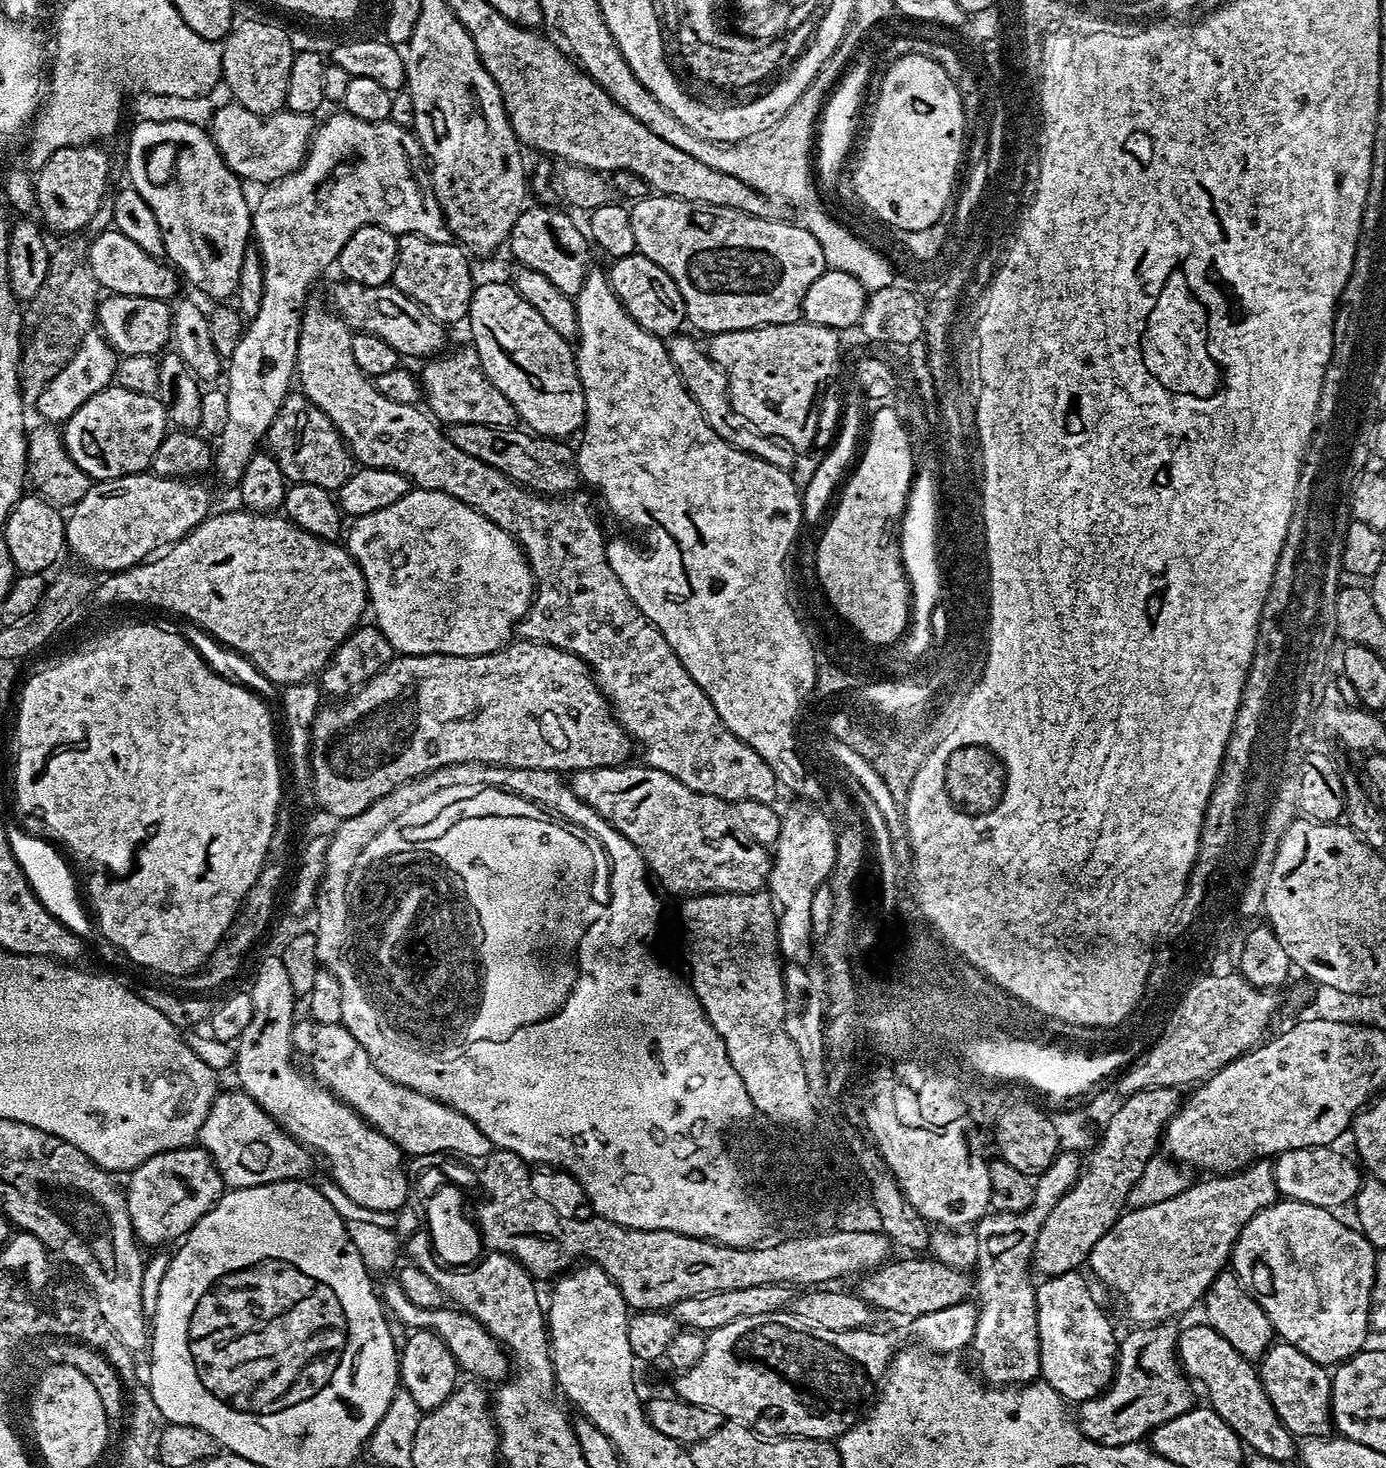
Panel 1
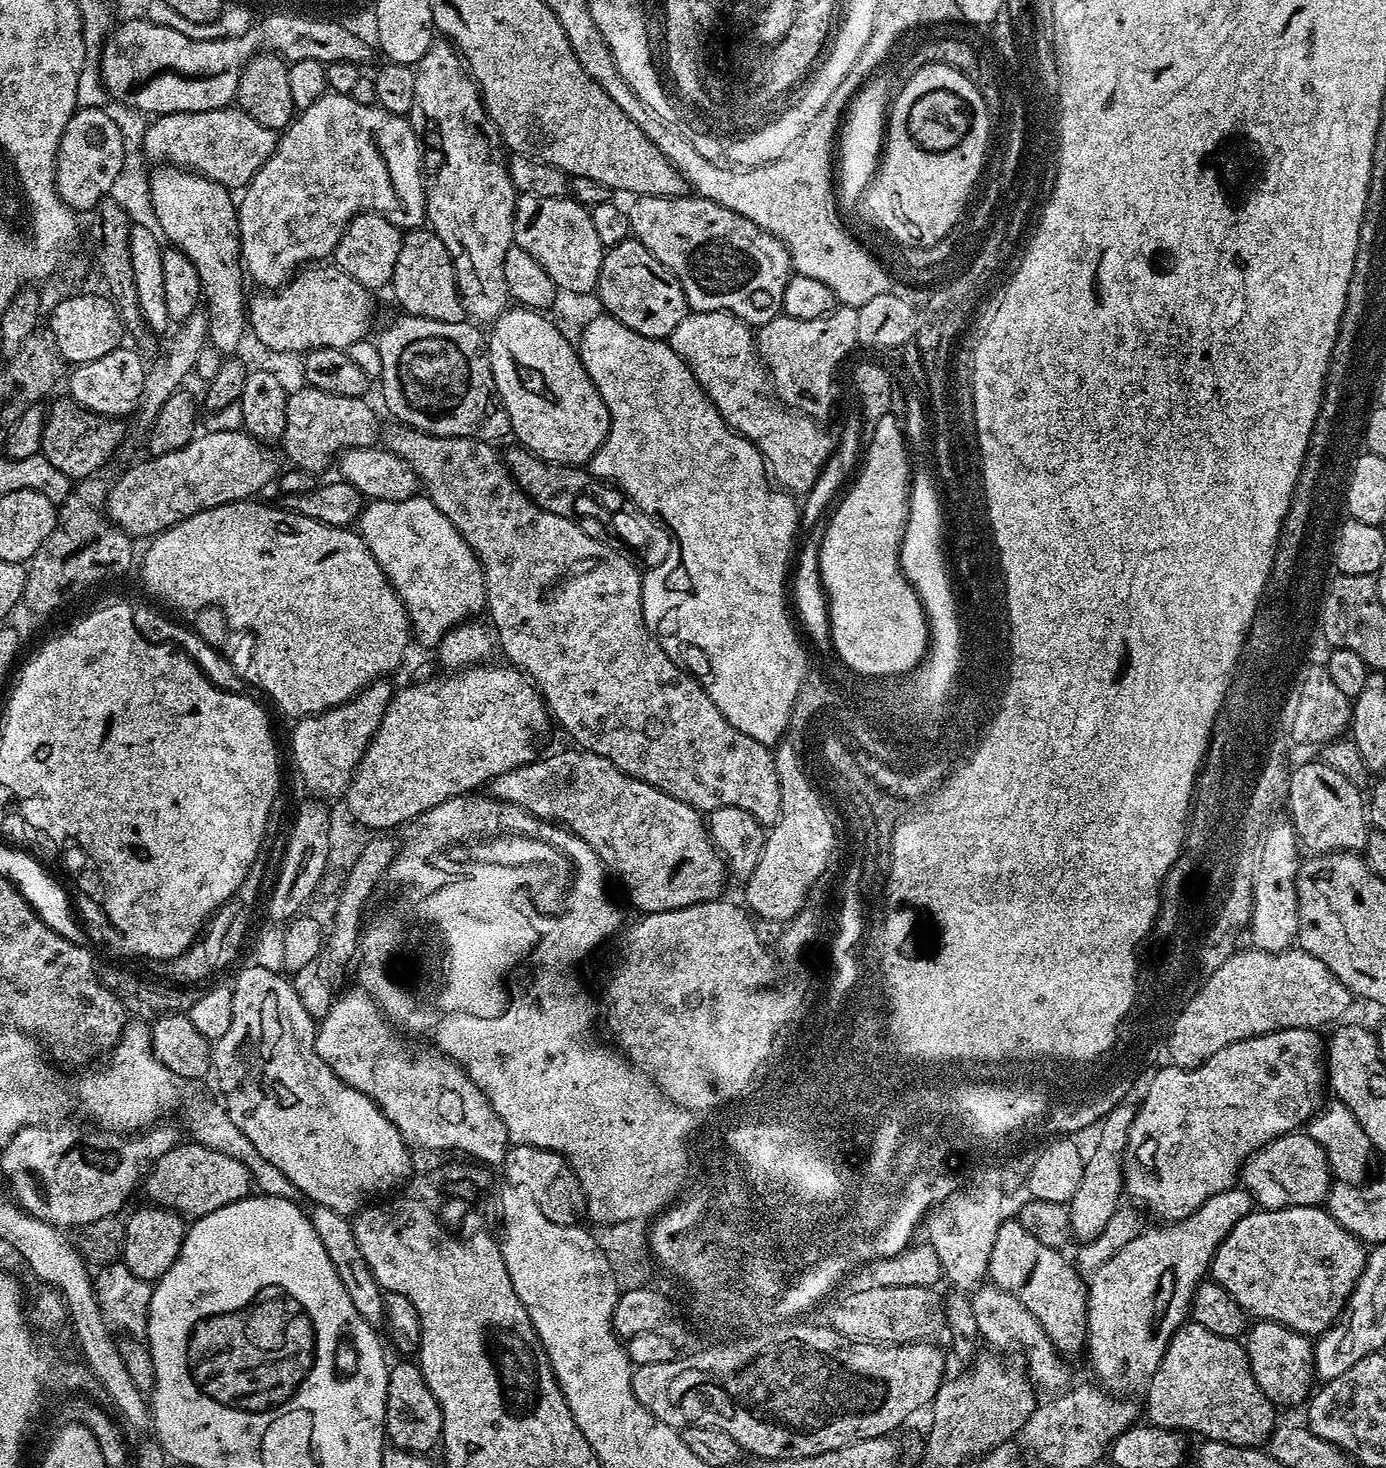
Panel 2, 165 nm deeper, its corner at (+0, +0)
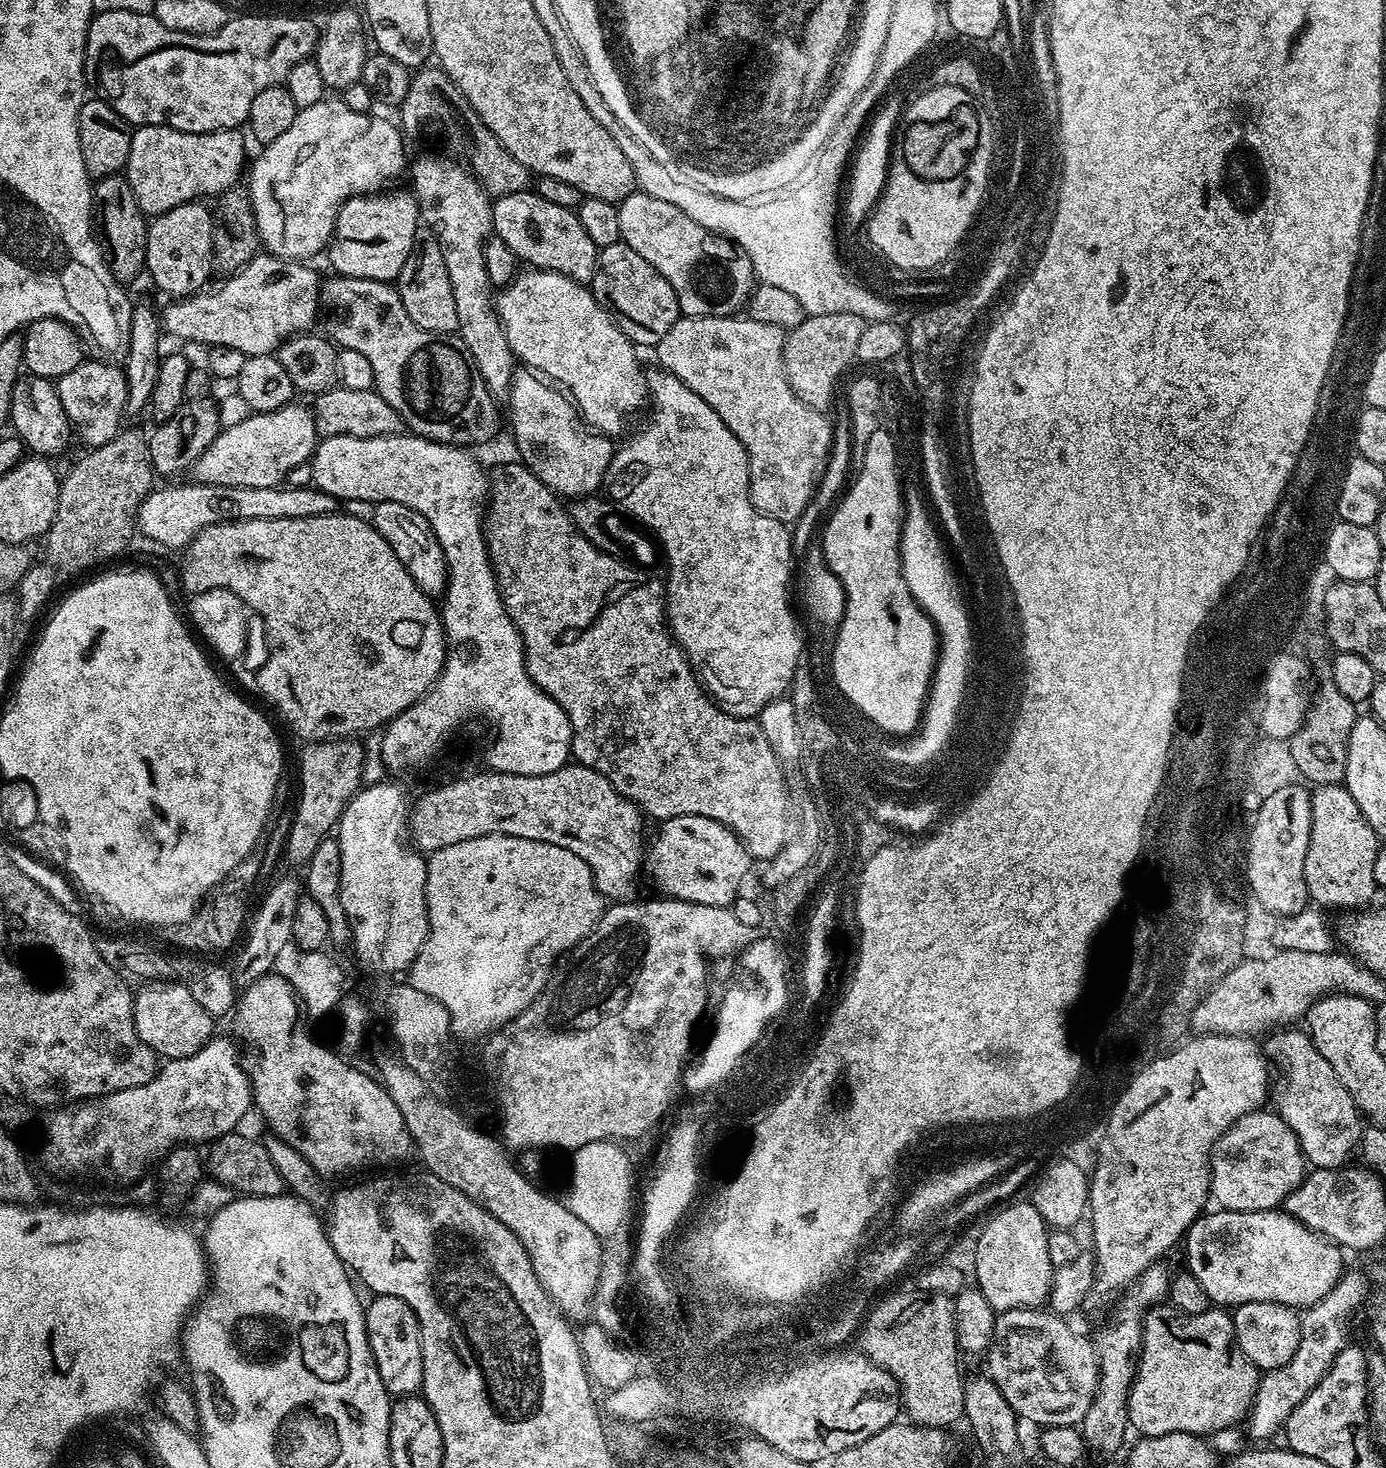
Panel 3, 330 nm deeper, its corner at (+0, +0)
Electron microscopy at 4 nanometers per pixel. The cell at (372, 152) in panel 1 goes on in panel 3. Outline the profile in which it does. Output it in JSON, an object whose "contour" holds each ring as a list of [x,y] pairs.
{"contour":[[[325,98],[318,101],[314,106],[309,108],[299,109],[294,118],[294,122],[290,122],[290,130],[286,130],[286,134],[281,134],[278,138],[274,138],[274,142],[263,145],[259,149],[260,157],[256,161],[251,161],[250,172],[252,174],[246,183],[246,191],[252,199],[252,209],[254,210],[254,218],[258,222],[258,234],[260,235],[261,245],[271,255],[280,257],[281,260],[298,260],[301,262],[307,261],[307,256],[312,256],[315,252],[323,253],[327,249],[331,239],[332,231],[336,228],[336,216],[340,212],[340,207],[344,205],[344,201],[352,196],[371,196],[379,194],[392,184],[400,175],[405,175],[406,164],[404,168],[404,140],[400,137],[401,129],[395,123],[391,124],[388,120],[383,120],[380,116],[374,116],[371,111],[366,113],[355,113],[354,110],[348,109],[343,99]]]}

